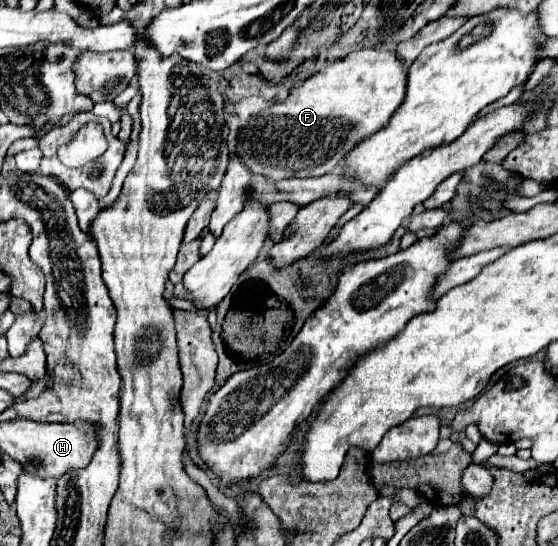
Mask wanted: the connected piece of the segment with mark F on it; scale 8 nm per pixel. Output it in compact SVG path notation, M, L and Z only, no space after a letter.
M391 49L351 51L323 71L317 71L315 75L305 79L289 93L287 99L273 101L263 111L263 115L259 113L251 117L251 121L237 131L233 151L237 153L237 157L241 157L241 161L253 175L263 175L269 181L289 179L287 169L291 169L291 177L319 177L331 173L343 161L345 153L349 153L349 149L357 145L357 141L373 135L377 129L383 129L389 123L389 117L403 101L405 81L407 71L401 67L397 55Z

